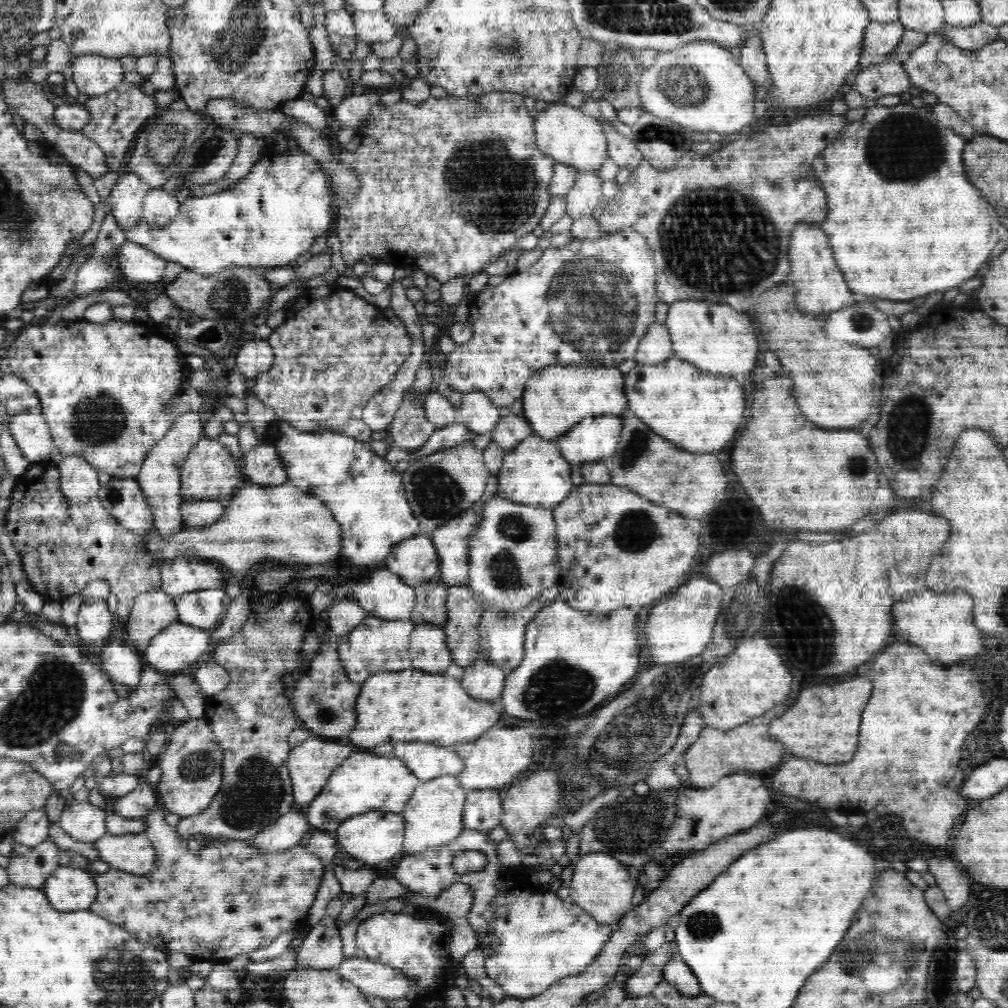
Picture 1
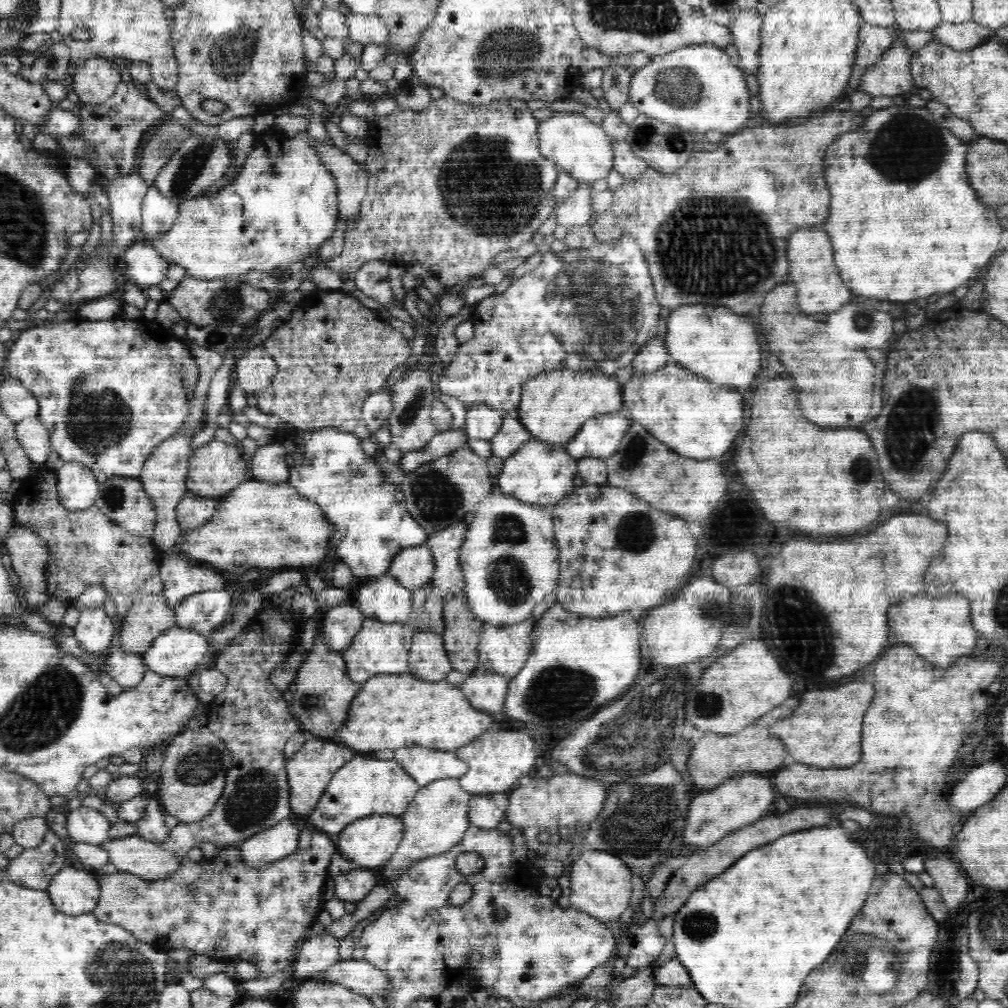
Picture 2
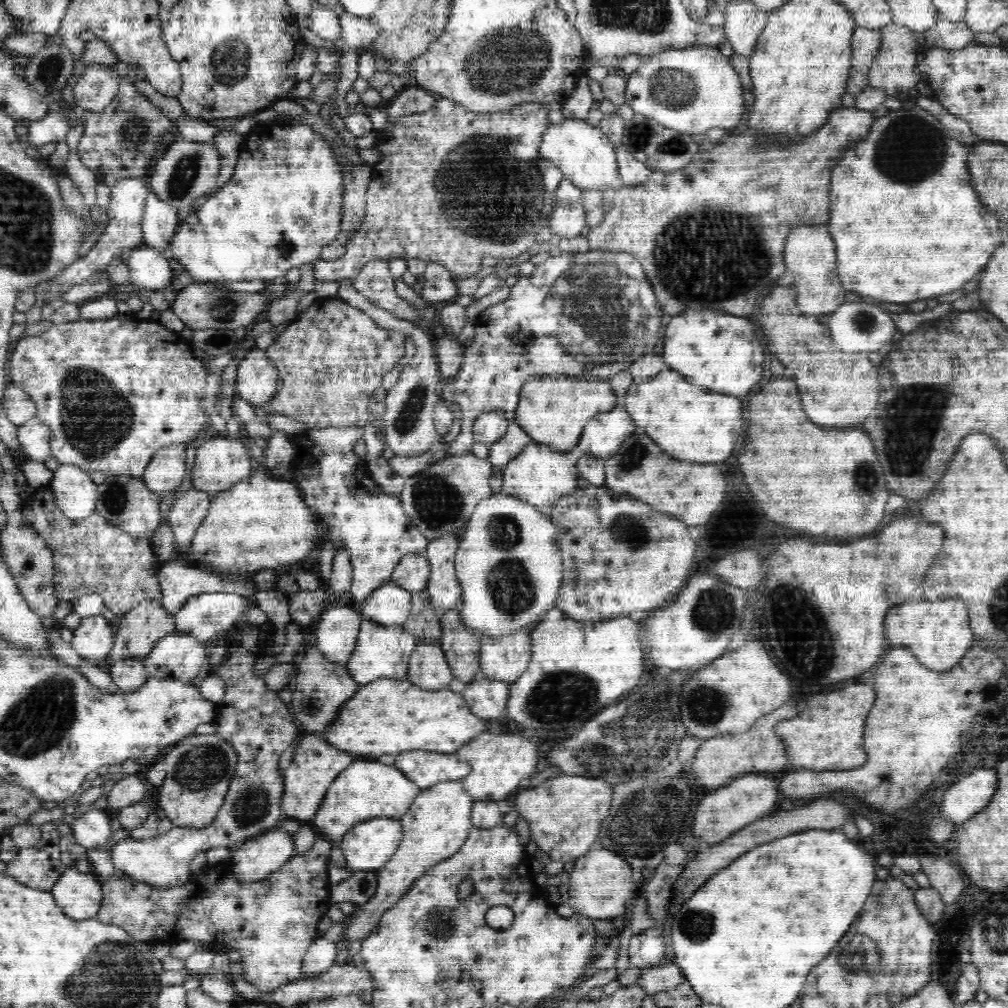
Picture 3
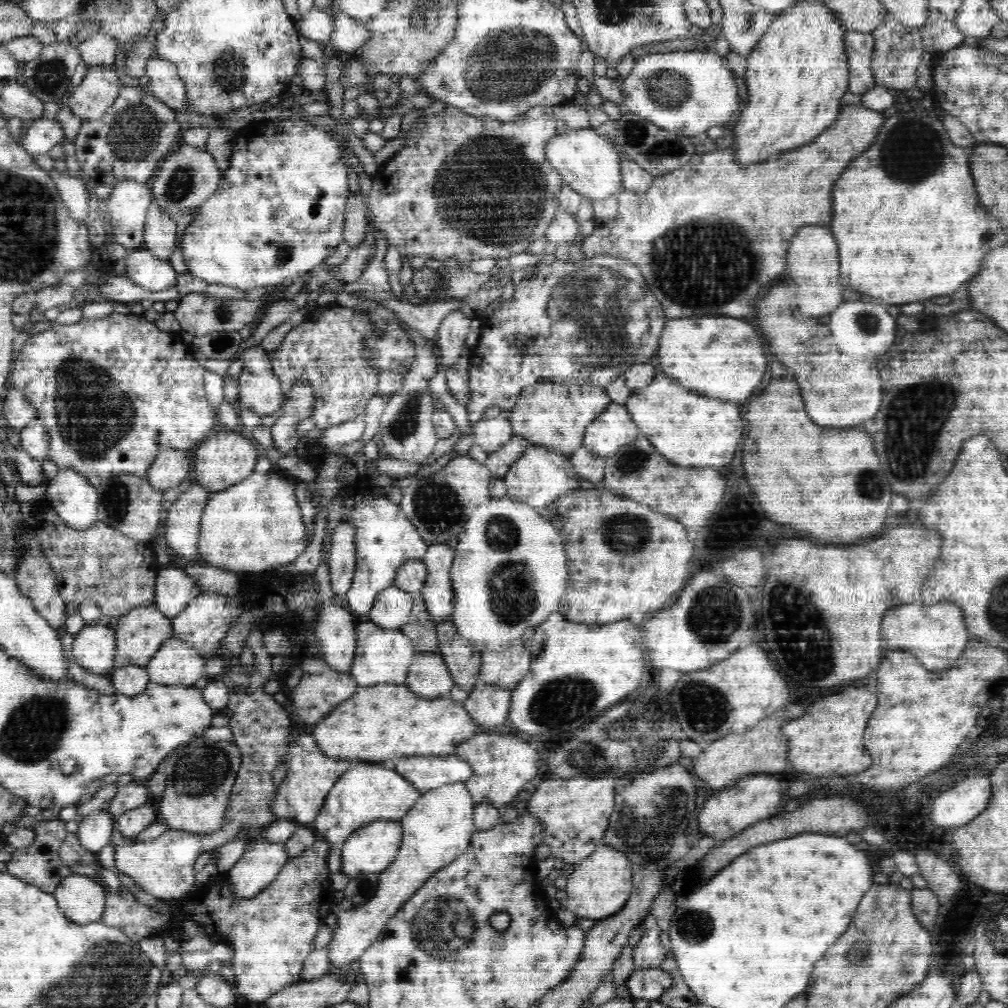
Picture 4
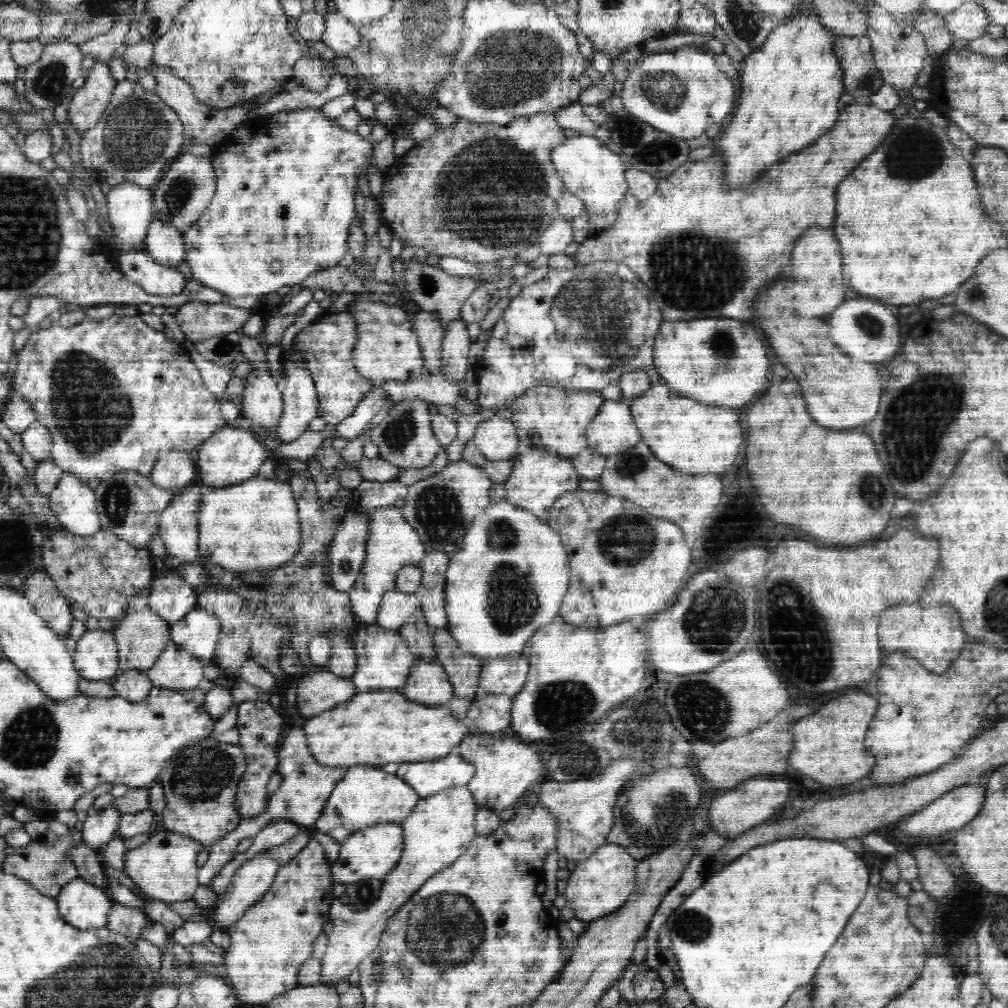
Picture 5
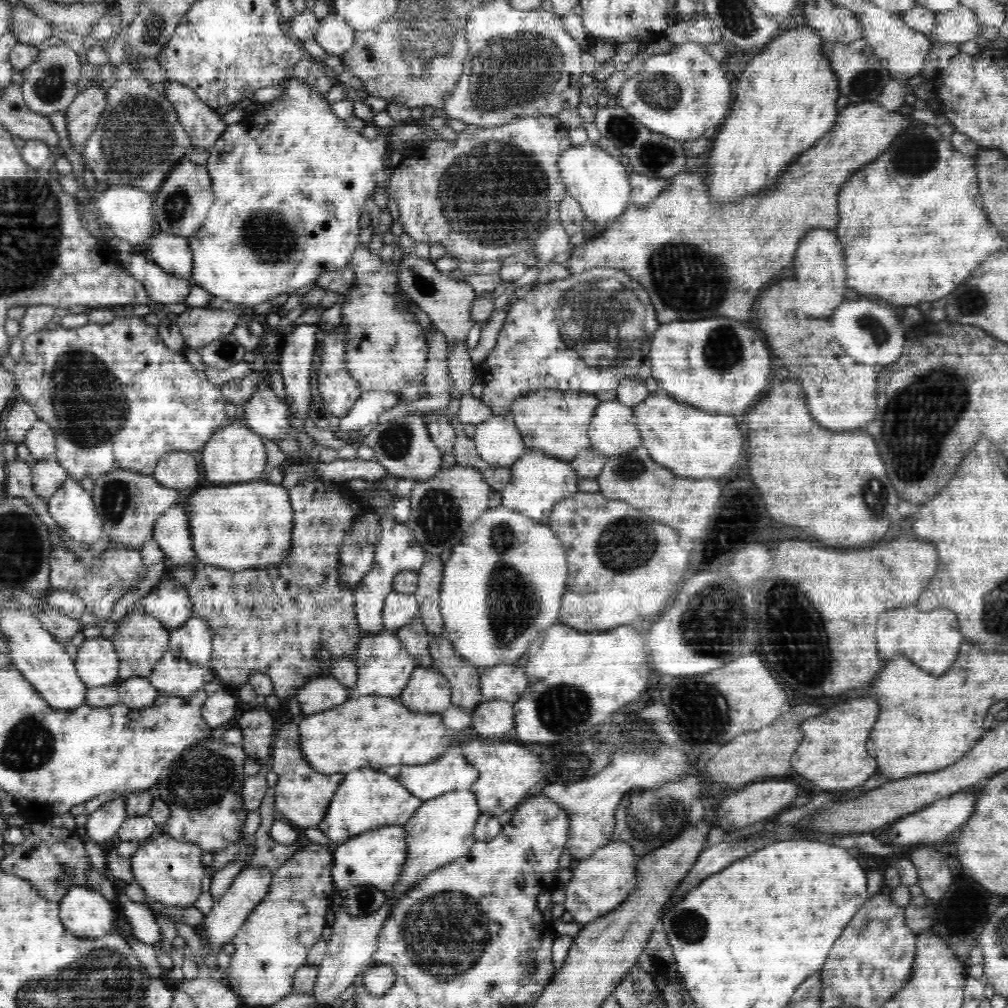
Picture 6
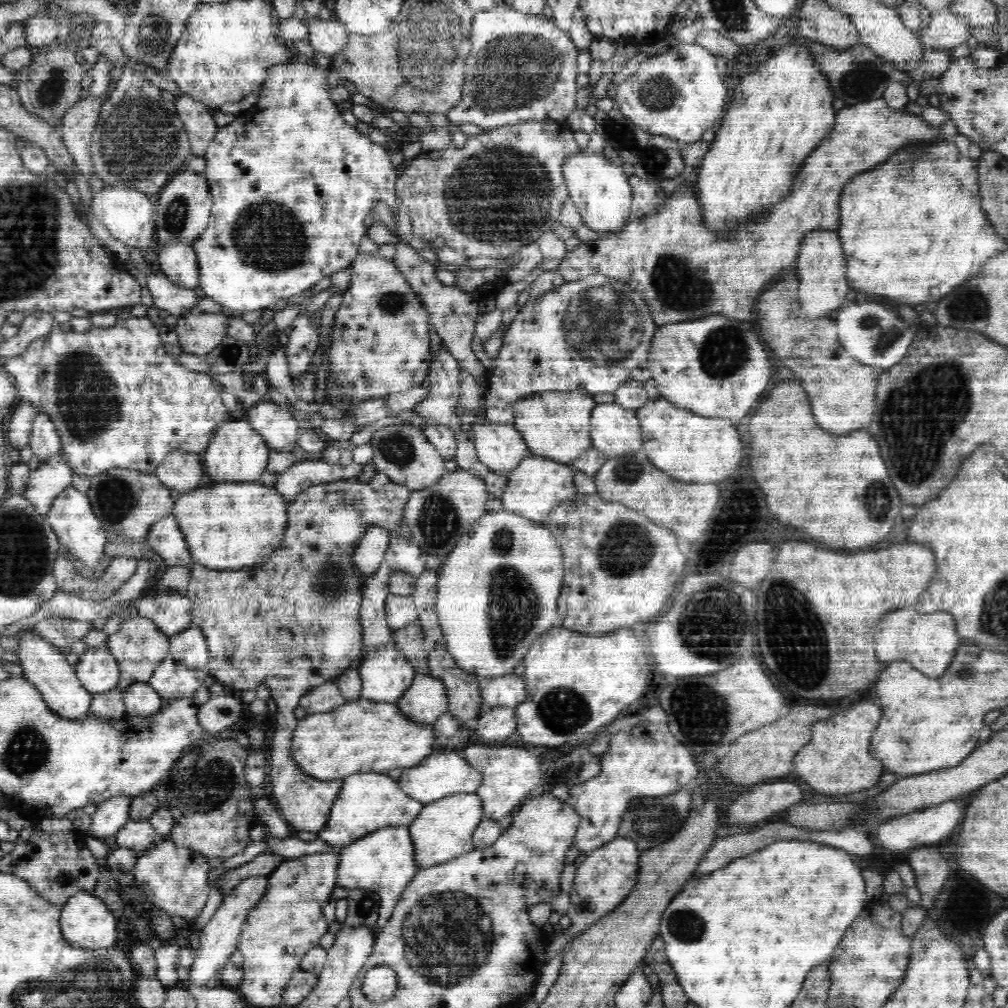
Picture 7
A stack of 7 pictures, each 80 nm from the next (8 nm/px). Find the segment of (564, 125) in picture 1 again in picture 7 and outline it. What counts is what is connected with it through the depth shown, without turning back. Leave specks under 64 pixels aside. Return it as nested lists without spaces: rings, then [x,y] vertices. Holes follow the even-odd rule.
[[[587,149],[573,153],[564,160],[562,172],[565,184],[569,189],[569,198],[578,208],[583,224],[590,230],[602,234],[616,232],[628,224],[632,215],[632,188],[629,184],[629,173],[623,165],[609,162],[603,153],[592,153]]]

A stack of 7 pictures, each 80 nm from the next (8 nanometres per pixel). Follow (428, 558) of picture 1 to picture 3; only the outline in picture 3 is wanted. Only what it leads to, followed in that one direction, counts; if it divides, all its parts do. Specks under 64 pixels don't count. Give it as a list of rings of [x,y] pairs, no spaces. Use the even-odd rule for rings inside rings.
[[[412,552],[402,556],[392,572],[391,581],[404,590],[418,592],[425,590],[430,576],[430,565],[425,552]]]

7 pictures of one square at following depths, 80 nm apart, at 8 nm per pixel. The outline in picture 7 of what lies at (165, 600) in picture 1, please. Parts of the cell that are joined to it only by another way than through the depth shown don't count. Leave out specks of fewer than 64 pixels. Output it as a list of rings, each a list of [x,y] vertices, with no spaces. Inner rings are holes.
[[[135,612],[130,618],[122,620],[119,630],[107,640],[107,648],[117,660],[121,671],[117,687],[122,693],[134,682],[149,682],[154,670],[169,656],[169,644],[169,636],[160,632],[154,620]]]

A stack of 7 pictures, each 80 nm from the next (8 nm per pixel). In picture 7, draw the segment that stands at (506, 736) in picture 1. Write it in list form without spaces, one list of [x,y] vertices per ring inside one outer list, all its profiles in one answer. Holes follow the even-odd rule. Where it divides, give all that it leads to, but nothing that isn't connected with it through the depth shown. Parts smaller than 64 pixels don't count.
[[[479,742],[465,747],[464,756],[476,770],[480,771],[480,788],[476,789],[476,794],[482,803],[483,818],[488,820],[497,821],[502,816],[514,813],[545,785],[545,771],[540,768],[540,760],[528,750],[520,748],[520,744],[500,746],[498,743]]]

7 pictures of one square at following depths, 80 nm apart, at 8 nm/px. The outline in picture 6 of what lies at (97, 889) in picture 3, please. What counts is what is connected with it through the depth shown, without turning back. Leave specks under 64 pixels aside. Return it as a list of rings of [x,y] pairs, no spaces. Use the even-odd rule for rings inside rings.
[[[73,885],[59,903],[59,917],[68,933],[98,938],[111,933],[117,909],[103,894],[88,886]]]

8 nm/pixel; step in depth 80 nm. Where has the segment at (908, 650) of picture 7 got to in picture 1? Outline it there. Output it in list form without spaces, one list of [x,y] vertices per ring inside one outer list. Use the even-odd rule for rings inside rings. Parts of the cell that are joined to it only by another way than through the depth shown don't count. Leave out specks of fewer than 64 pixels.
[[[930,589],[919,590],[904,602],[896,602],[892,616],[896,620],[896,630],[900,630],[898,642],[912,642],[930,656],[934,664],[954,664],[968,658],[980,658],[984,650],[986,635],[975,624],[972,618],[972,596],[954,590],[954,592],[936,593]]]

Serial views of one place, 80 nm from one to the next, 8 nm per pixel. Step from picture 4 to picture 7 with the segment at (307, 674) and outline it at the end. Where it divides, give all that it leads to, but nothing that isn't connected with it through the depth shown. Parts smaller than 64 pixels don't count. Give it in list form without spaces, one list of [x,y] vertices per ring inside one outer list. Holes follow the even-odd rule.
[[[334,681],[314,686],[300,698],[299,705],[305,708],[308,714],[330,712],[345,703],[342,692]]]

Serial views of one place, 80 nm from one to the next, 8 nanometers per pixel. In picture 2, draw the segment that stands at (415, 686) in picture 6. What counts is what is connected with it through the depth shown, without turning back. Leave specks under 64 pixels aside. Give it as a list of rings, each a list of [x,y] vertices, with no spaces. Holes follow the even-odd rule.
[[[430,630],[414,633],[409,656],[410,674],[422,679],[444,680],[453,670],[451,659],[447,656],[447,649],[443,645],[442,633]]]

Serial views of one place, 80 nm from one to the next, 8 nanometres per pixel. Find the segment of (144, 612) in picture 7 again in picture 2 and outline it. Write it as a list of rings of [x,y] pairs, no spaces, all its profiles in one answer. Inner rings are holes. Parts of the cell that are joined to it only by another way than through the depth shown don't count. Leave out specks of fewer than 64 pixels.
[[[183,555],[165,556],[160,563],[159,575],[163,582],[162,595],[174,609],[192,593],[229,588],[227,578],[222,578],[222,574],[192,566]]]

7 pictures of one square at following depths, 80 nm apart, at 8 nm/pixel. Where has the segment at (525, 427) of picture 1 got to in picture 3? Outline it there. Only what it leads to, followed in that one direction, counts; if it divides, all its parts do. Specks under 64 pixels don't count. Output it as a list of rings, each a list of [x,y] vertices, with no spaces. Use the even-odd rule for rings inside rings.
[[[510,421],[504,436],[489,446],[487,461],[491,463],[494,470],[503,471],[506,464],[532,442],[530,436],[520,428],[520,425]]]

